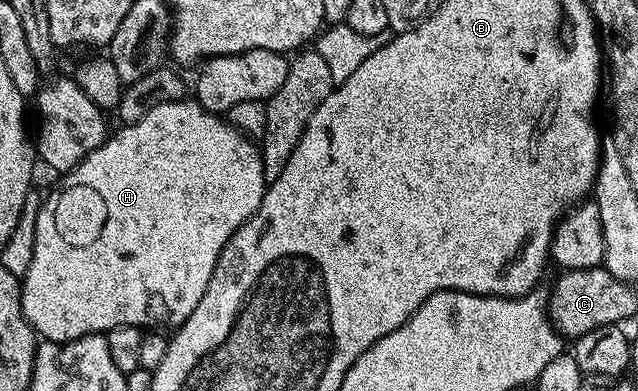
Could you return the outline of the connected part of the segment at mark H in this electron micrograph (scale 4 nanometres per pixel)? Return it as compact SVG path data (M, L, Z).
M181 99L162 103L154 111L146 111L142 119L133 125L124 125L113 132L82 163L78 163L68 173L59 178L60 190L56 198L45 196L40 203L34 227L34 259L24 272L20 287L20 310L30 327L45 341L73 341L91 333L107 334L109 329L119 325L137 327L178 327L198 307L206 287L214 275L220 253L228 246L228 241L258 211L264 198L266 182L264 179L264 159L260 150L243 133L229 125L223 116L206 111L195 99Z

